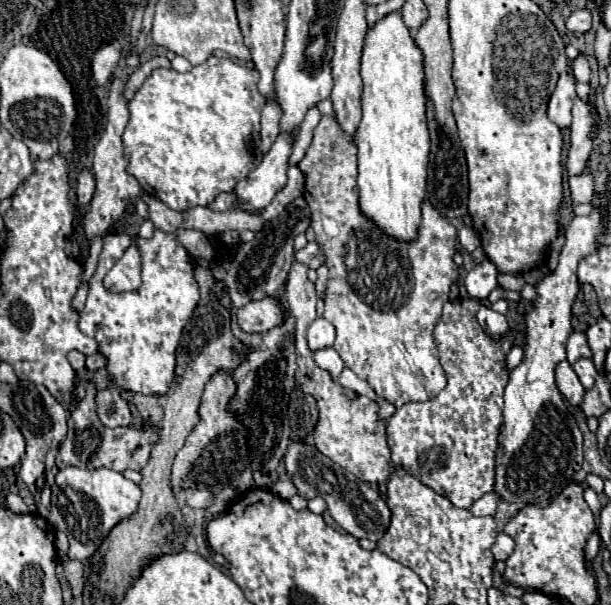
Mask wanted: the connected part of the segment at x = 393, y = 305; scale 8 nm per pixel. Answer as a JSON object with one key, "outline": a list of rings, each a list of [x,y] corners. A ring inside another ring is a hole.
{"outline":[[[323,116],[313,130],[311,148],[307,150],[301,164],[297,164],[305,174],[303,196],[311,210],[311,226],[315,230],[317,242],[325,252],[329,268],[323,318],[329,320],[337,330],[333,348],[339,352],[345,366],[351,368],[361,380],[369,382],[379,398],[399,408],[405,402],[431,400],[447,386],[447,378],[433,340],[433,330],[441,316],[443,304],[449,300],[449,286],[457,280],[457,264],[453,262],[457,230],[429,202],[425,202],[423,222],[419,226],[419,238],[415,242],[397,242],[385,236],[359,212],[355,154],[357,148],[353,140],[339,128],[335,118]]]}

